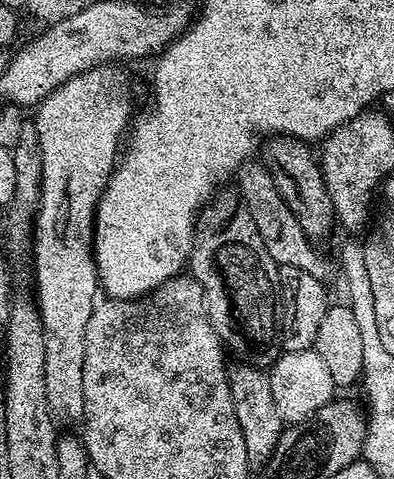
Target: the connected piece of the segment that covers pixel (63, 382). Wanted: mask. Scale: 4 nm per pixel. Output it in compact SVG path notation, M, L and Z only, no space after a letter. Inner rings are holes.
M105 64L97 66L94 70L88 70L85 74L75 74L70 80L66 80L60 86L57 86L56 91L53 94L48 94L44 98L44 101L39 106L35 107L34 110L34 121L36 123L36 131L38 132L38 140L40 141L40 147L42 148L42 184L40 185L40 204L36 207L36 216L34 219L34 245L31 252L31 257L36 258L36 295L34 295L34 301L37 306L40 307L40 319L44 325L44 343L46 344L46 360L44 361L44 367L46 368L46 396L48 397L48 403L52 409L53 415L60 416L60 413L64 413L68 418L76 418L76 420L83 419L84 416L84 397L82 396L82 364L84 363L84 357L86 356L86 324L90 324L90 316L92 315L93 306L97 305L98 297L98 279L96 276L96 260L94 257L94 227L96 225L96 206L100 202L100 197L104 195L104 187L108 184L108 179L112 177L114 167L118 162L118 150L116 154L116 148L121 147L122 139L125 137L126 131L129 129L130 121L128 122L128 116L132 112L132 98L128 95L128 74L116 64Z

